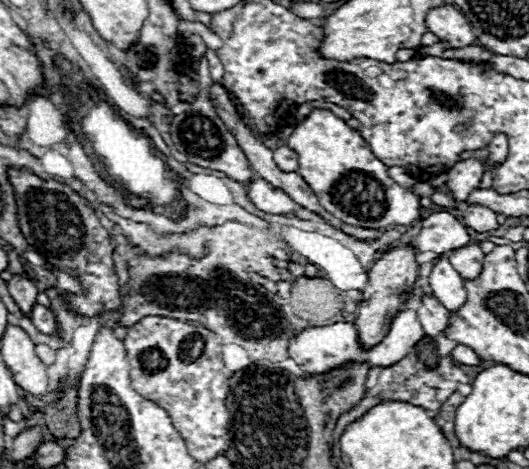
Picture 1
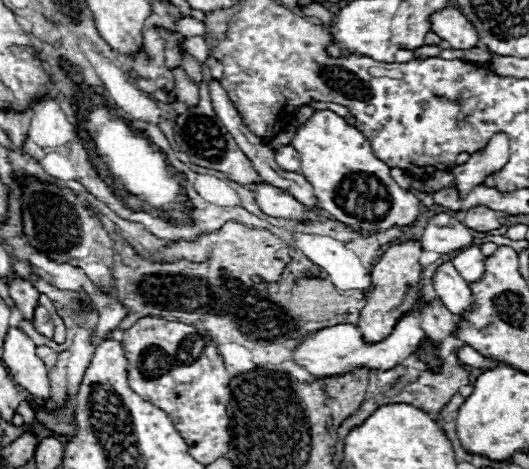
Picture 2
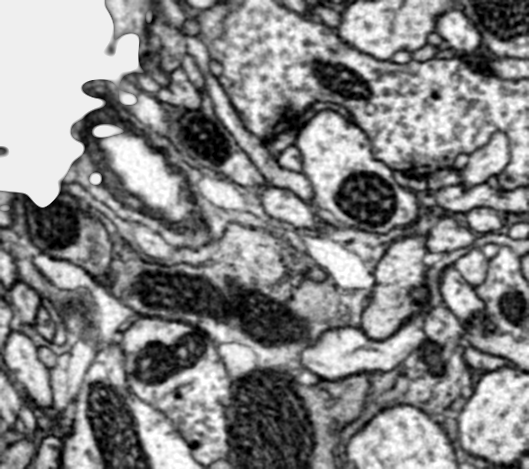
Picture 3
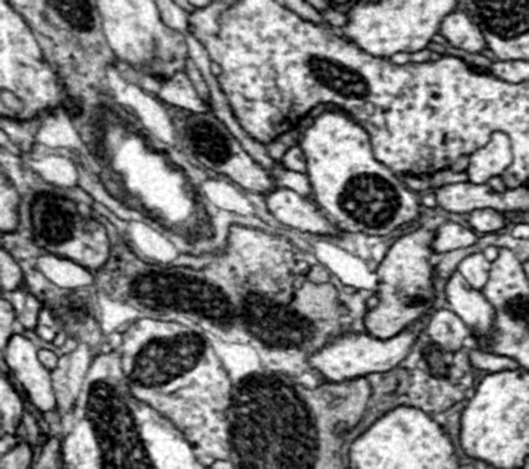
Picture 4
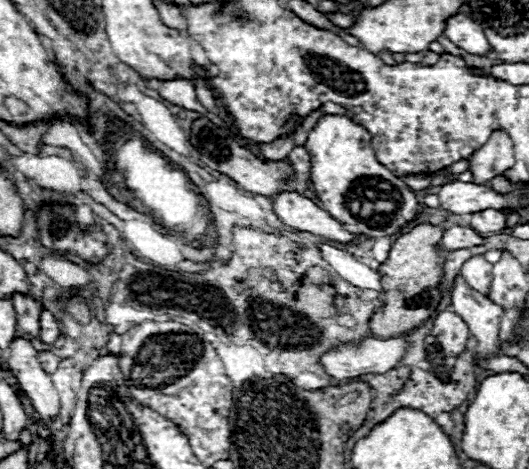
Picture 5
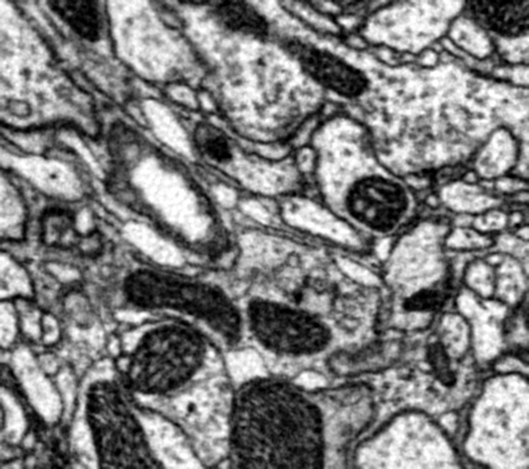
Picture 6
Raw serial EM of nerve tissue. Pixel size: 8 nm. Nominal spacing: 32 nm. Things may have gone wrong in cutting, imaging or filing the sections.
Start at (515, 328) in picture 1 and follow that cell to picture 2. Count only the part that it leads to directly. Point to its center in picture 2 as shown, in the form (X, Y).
(503, 325)

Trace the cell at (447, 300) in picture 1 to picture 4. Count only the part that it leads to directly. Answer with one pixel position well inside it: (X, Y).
(467, 303)

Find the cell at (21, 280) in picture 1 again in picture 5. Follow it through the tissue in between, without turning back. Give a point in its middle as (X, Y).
(28, 311)

